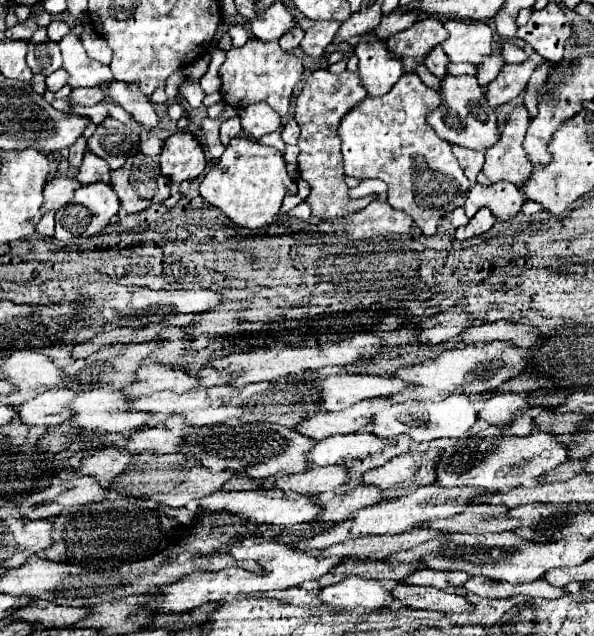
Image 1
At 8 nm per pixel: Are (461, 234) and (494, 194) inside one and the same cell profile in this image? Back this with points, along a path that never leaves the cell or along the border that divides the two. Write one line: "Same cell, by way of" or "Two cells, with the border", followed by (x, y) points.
Two cells, with the border (470, 219), (472, 218), (472, 216), (476, 215), (476, 212), (479, 212), (480, 208), (487, 208), (496, 217), (497, 221)

